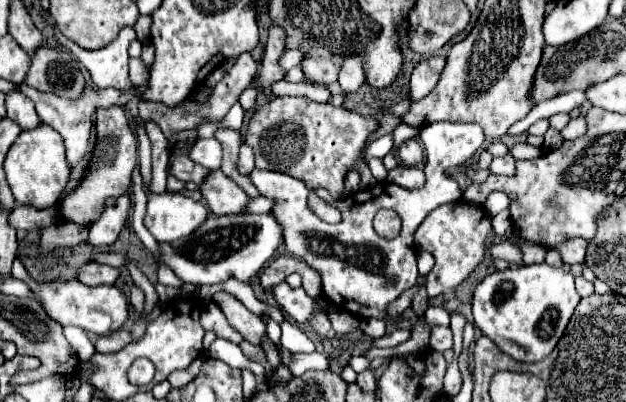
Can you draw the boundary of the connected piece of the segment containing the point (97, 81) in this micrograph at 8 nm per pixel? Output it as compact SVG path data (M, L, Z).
M55 28L55 34L57 34L59 44L69 48L75 54L75 58L87 68L87 72L91 74L91 82L97 88L113 86L113 88L129 90L133 86L127 74L127 62L129 62L127 48L135 40L133 28L121 30L121 34L109 46L99 48L99 50L85 50L69 42L67 38L63 38L63 34L59 34L57 28Z

